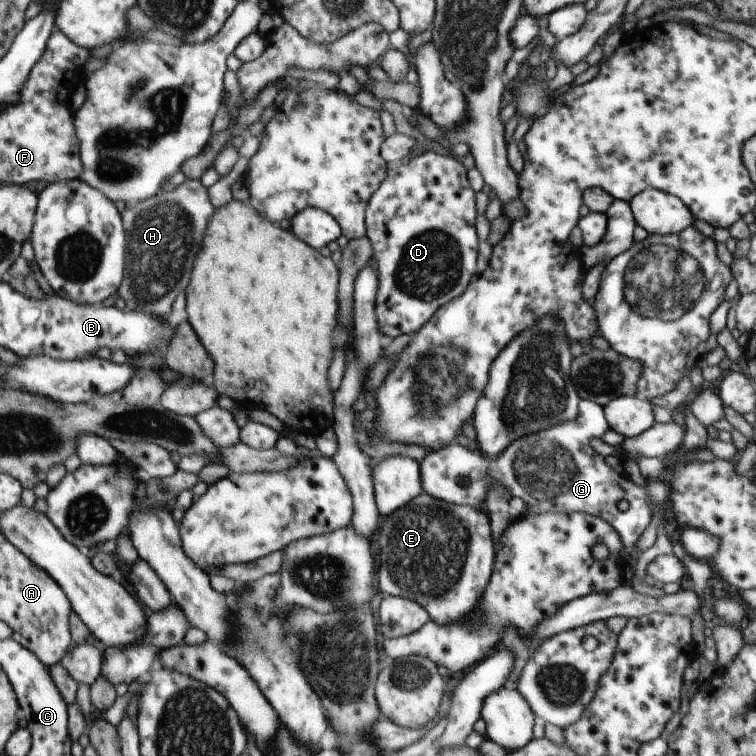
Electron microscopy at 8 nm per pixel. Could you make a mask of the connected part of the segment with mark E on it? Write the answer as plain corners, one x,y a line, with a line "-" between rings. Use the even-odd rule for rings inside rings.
421,492
407,505
403,505
401,510
397,510
397,514
393,514
393,518
385,518
381,522
379,528
379,536
377,536
377,546
379,546
379,568
377,568
377,588
385,594
394,597
403,597
412,599
413,602
420,603
422,607
431,615
432,619
440,625
448,622
462,622
464,614
467,614
481,594
485,584
488,584
489,574
491,574
491,564
493,564
493,541
489,532
489,518
485,516
486,512
481,512
477,508
471,508
469,505
453,505
446,503
441,499
434,499
431,495

